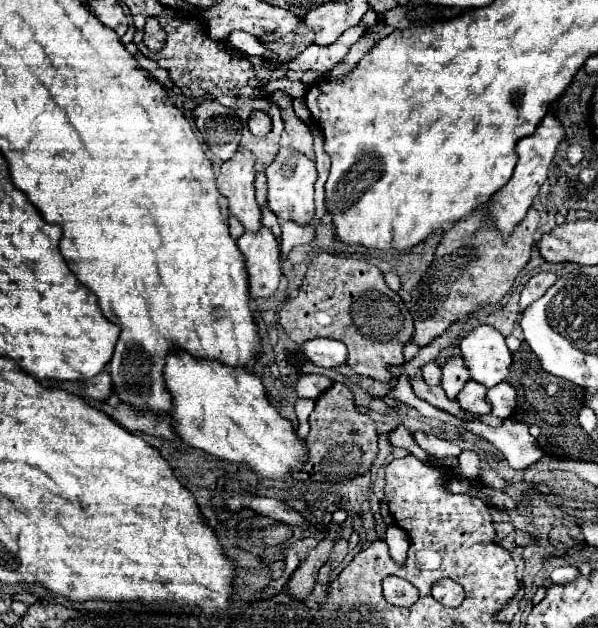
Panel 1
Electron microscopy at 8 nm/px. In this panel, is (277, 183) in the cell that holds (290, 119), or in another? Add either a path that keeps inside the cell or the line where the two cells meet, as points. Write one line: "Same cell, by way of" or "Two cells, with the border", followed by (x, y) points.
Two cells, with the border (281, 148), (288, 148), (293, 149), (294, 151), (299, 151), (300, 153), (302, 153), (302, 155), (309, 156), (309, 158), (313, 162), (315, 162)

